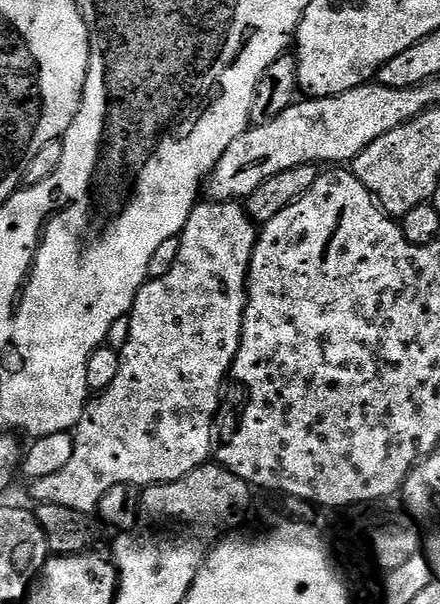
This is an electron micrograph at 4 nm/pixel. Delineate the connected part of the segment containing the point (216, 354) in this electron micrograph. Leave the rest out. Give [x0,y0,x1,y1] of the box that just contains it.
[30,201,257,513]

